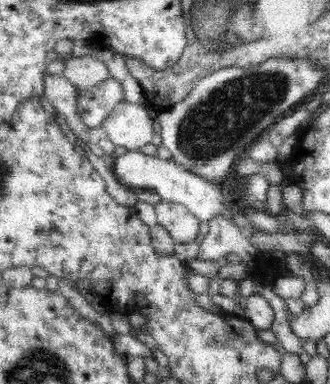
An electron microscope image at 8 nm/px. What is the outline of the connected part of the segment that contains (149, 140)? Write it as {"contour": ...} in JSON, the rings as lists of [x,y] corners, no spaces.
{"contour":[[[121,100],[114,105],[101,125],[115,146],[138,151],[157,141],[158,137],[153,130],[155,115],[156,111],[147,104]]]}

